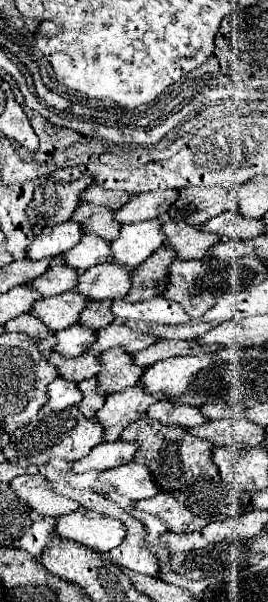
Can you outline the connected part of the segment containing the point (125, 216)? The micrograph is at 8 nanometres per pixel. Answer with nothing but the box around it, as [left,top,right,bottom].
[114,191,178,225]

